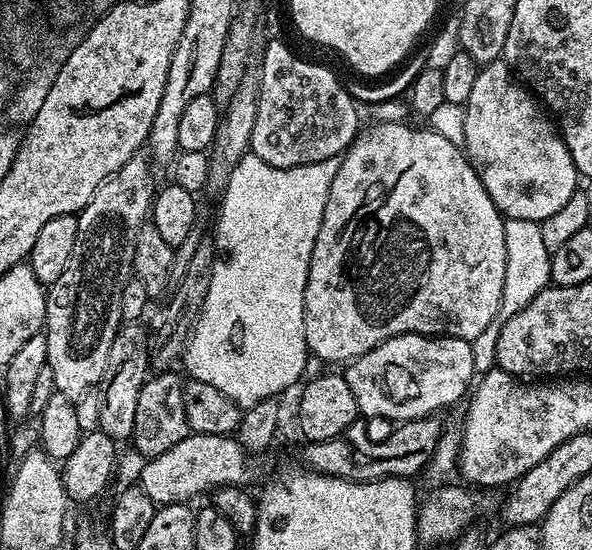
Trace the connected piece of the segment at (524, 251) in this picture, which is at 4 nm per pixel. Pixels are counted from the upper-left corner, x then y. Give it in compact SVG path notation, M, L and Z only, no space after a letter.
M506 218L504 221L504 252L506 263L504 264L504 290L500 296L500 308L498 316L480 332L471 342L472 368L475 375L481 376L496 366L496 340L500 336L502 323L508 321L520 308L532 304L532 300L544 287L551 285L550 281L550 255L551 250L544 248L541 225L532 220L516 220Z

